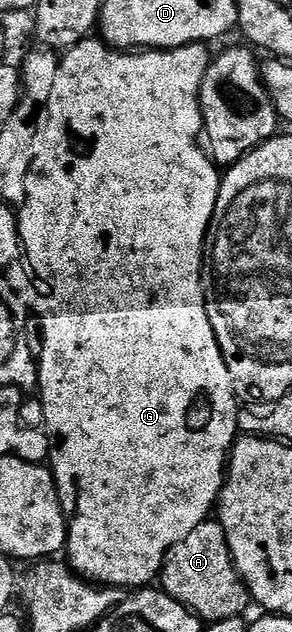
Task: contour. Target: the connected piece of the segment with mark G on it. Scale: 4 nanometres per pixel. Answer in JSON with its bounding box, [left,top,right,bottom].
[16,37,239,589]

